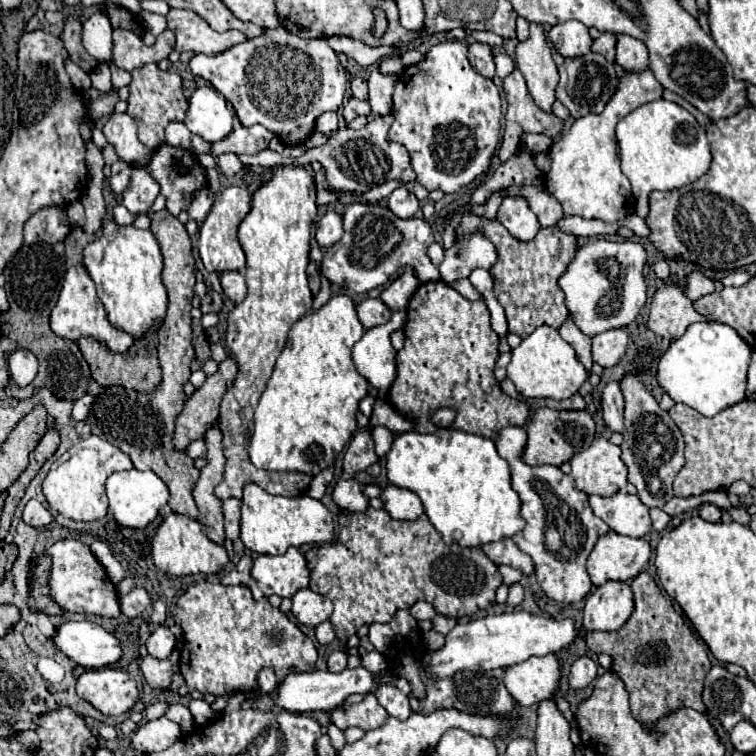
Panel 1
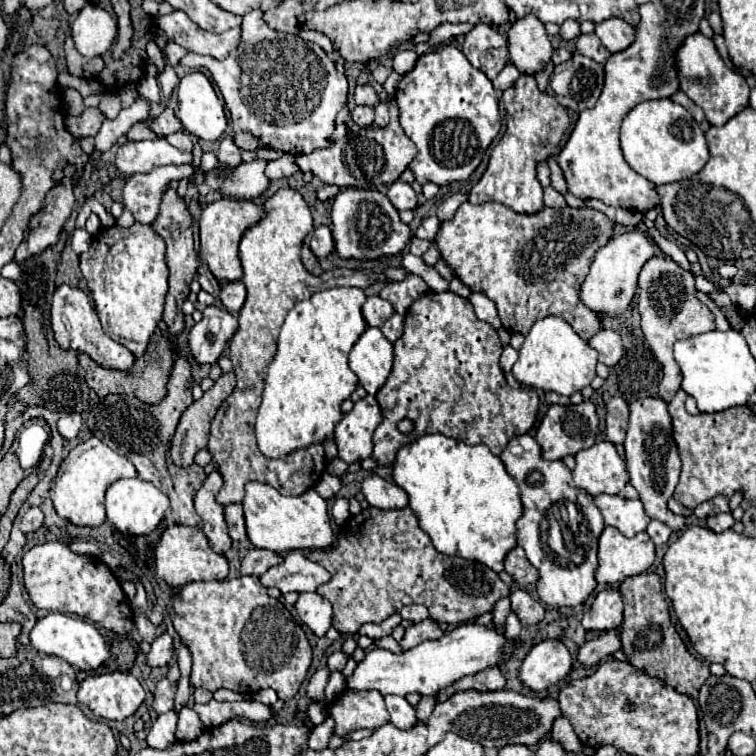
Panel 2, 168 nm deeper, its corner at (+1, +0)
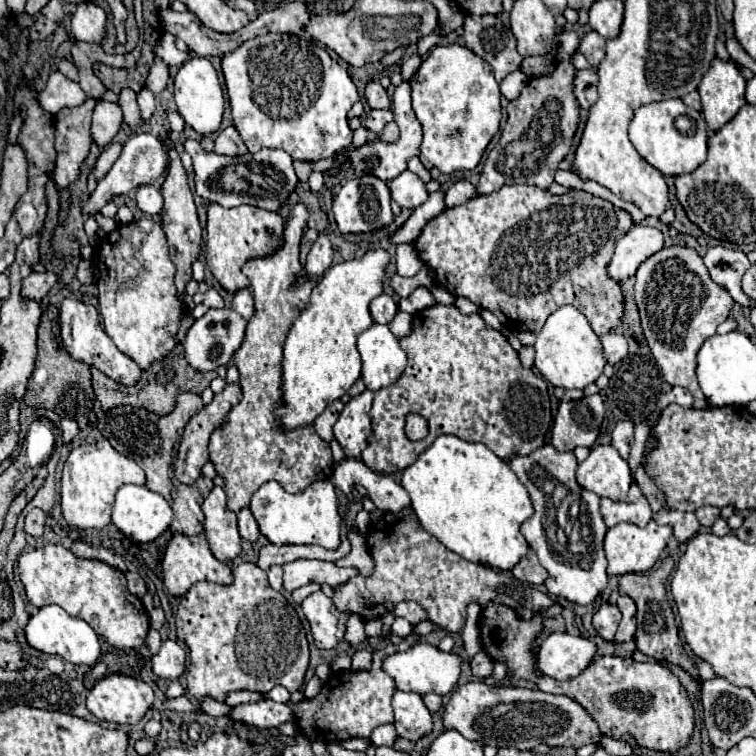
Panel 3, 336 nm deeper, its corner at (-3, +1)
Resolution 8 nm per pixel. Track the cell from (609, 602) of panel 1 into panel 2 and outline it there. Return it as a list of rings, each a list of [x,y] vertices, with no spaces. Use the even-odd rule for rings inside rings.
[[[602,590],[594,598],[590,610],[588,610],[588,620],[582,620],[582,626],[586,630],[612,630],[622,624],[622,594],[618,590]]]

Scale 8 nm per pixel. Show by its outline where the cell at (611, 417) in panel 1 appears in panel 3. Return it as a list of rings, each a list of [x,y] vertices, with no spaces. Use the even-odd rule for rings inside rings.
[[[620,421],[612,431],[612,447],[620,453],[622,459],[628,459],[632,439],[634,439],[634,425],[630,421]]]

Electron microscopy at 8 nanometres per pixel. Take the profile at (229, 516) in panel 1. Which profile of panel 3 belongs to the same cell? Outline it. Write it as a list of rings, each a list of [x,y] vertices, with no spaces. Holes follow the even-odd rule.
[[[248,507],[242,509],[242,511],[238,511],[238,527],[240,527],[240,537],[246,539],[246,541],[250,541],[250,543],[258,541],[260,535],[262,535],[260,527],[258,527],[258,523],[256,523],[256,519],[250,513]]]

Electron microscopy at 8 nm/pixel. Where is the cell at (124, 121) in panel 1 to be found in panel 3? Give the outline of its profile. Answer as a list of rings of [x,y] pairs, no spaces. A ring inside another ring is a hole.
[[[142,89],[138,93],[138,105],[142,109],[142,117],[144,121],[150,121],[152,113],[154,113],[154,93],[150,93],[148,89]]]

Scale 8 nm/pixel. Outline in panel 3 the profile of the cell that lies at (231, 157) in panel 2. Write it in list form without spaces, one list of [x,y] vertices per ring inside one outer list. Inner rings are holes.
[[[232,125],[222,129],[216,135],[216,139],[214,139],[214,153],[218,153],[218,155],[230,155],[230,157],[234,157],[234,155],[242,155],[246,151],[248,149],[246,149],[242,137],[238,135],[236,127],[232,127]]]

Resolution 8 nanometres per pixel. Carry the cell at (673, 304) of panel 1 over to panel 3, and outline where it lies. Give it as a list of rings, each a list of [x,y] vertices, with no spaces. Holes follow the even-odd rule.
[[[688,245],[662,247],[638,267],[634,279],[634,297],[644,337],[664,379],[672,387],[686,387],[694,395],[694,409],[706,409],[706,397],[696,377],[696,353],[716,333],[716,327],[730,317],[734,299],[724,287],[712,281],[700,253]]]

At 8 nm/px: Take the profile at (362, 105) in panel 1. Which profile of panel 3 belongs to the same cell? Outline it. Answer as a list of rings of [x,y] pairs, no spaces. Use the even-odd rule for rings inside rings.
[[[372,109],[372,111],[368,113],[368,117],[364,119],[364,125],[366,125],[372,133],[380,135],[380,133],[382,133],[382,129],[384,129],[384,125],[386,125],[386,123],[390,123],[390,121],[394,121],[394,113],[392,113],[390,109],[386,109],[386,111]]]

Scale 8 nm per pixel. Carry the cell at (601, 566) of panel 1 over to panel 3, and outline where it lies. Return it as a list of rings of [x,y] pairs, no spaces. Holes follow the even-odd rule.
[[[654,519],[646,527],[638,527],[634,523],[618,523],[608,529],[604,539],[604,551],[608,559],[608,575],[624,575],[624,573],[644,573],[650,571],[660,553],[666,547],[666,539],[672,535],[670,525],[658,525]]]

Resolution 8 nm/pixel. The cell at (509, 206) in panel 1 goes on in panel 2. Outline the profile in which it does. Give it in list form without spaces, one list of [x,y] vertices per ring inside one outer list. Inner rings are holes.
[[[522,74],[514,86],[506,88],[502,94],[506,108],[506,134],[494,146],[490,154],[490,164],[482,174],[480,182],[470,192],[472,204],[498,202],[508,206],[518,214],[538,214],[542,204],[542,186],[536,180],[536,164],[550,158],[554,148],[560,144],[564,132],[568,130],[568,112],[552,96],[542,94],[536,86],[534,76]]]

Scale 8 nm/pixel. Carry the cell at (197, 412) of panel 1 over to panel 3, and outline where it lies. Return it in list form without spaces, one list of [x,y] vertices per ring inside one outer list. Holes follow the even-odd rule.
[[[228,385],[222,393],[214,395],[214,401],[212,401],[208,407],[204,407],[202,411],[198,411],[198,413],[188,421],[186,431],[184,431],[184,435],[182,435],[182,441],[180,441],[180,447],[178,447],[178,457],[176,457],[176,461],[174,461],[174,475],[176,475],[176,479],[178,479],[180,483],[192,485],[192,483],[200,477],[202,467],[204,467],[204,463],[208,461],[208,439],[210,439],[212,431],[214,431],[216,427],[220,427],[220,423],[224,421],[224,417],[228,415],[228,411],[230,411],[240,399],[242,399],[242,389],[240,389],[240,385]]]

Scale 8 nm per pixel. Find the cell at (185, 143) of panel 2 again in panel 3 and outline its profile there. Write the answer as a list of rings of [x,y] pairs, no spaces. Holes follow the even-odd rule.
[[[188,139],[184,143],[188,155],[194,165],[194,185],[196,193],[222,207],[238,207],[238,205],[254,205],[266,211],[280,211],[290,193],[294,193],[298,185],[298,177],[292,167],[292,157],[282,149],[260,149],[258,153],[246,153],[242,157],[222,157],[216,153],[208,153],[200,147],[198,141]]]

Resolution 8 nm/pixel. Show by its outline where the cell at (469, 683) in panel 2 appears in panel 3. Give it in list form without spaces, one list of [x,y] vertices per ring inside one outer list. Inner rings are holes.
[[[484,651],[474,655],[474,659],[470,661],[470,669],[472,669],[472,673],[478,679],[488,679],[490,673],[492,673],[492,667],[494,667],[494,663],[492,663],[492,659]]]

